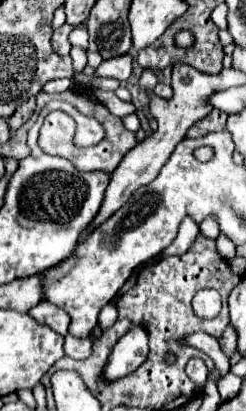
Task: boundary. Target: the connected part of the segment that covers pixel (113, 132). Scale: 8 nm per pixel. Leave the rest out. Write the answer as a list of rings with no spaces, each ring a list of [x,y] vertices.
[[[66,90],[60,94],[60,100],[68,100],[74,104],[82,114],[94,116],[102,122],[106,136],[100,144],[92,148],[82,148],[72,154],[72,164],[78,166],[78,170],[108,170],[114,172],[114,168],[120,164],[124,154],[136,146],[136,134],[126,130],[122,120],[100,102],[92,102],[86,96],[78,96],[72,90]]]

